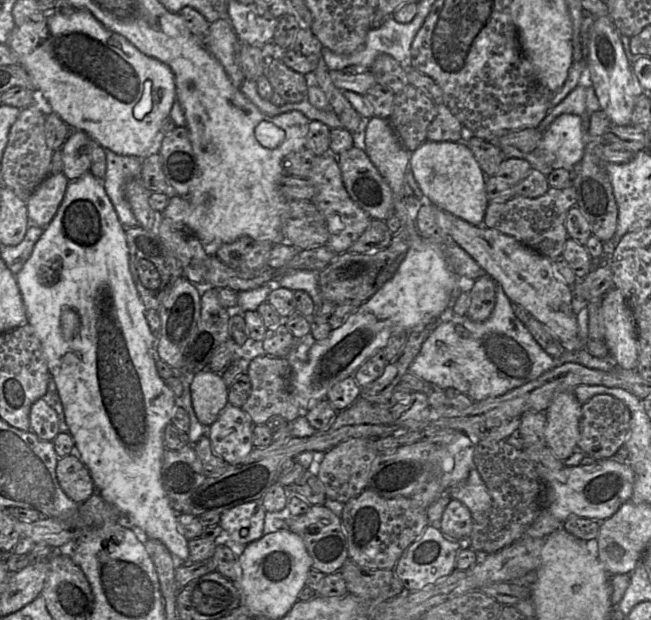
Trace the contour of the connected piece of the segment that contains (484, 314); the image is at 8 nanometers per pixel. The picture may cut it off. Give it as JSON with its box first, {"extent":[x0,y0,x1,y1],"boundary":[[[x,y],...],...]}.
{"extent":[466,274,496,322],"boundary":[[[482,274],[469,284],[470,305],[466,316],[474,322],[483,322],[491,315],[496,303],[496,282]]]}

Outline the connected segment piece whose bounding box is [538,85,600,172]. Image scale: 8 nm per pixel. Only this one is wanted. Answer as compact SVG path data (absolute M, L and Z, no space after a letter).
M593 86L586 87L586 113L584 115L561 114L558 116L547 130L543 133L538 150L541 156L551 169L564 168L572 171L573 167L582 159L584 148L590 140L596 140L587 136L588 117L600 110L599 100L595 94Z

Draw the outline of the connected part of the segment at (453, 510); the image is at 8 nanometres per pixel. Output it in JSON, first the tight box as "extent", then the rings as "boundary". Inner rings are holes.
{"extent":[439,500,473,542],"boundary":[[[451,500],[443,512],[439,530],[448,540],[458,542],[470,536],[473,525],[468,507],[458,500]]]}

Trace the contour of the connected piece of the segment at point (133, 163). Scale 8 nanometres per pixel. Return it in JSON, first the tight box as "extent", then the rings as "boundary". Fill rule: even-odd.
{"extent":[103,149,142,228],"boundary":[[[105,149],[107,169],[103,185],[120,223],[125,228],[140,226],[125,197],[125,185],[132,178],[142,177],[142,160],[121,156]]]}

